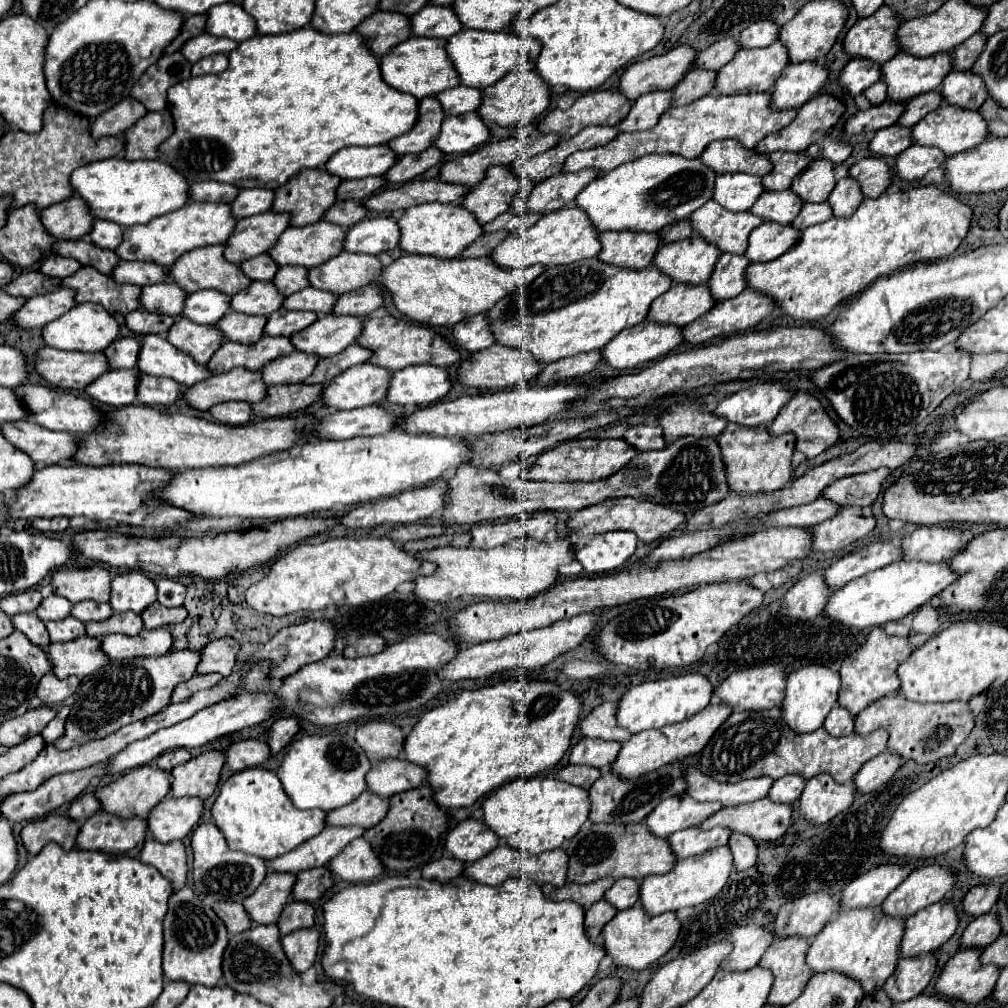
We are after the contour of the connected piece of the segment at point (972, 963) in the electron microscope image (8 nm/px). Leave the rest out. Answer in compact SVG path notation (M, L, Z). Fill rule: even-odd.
M960 949L950 957L936 979L936 993L944 999L962 1003L978 1003L986 999L994 989L998 969L994 965L980 965L980 953L982 949Z

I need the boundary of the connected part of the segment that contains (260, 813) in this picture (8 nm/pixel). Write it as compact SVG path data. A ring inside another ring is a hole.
M244 769L234 773L220 787L218 799L212 805L212 819L234 851L244 851L262 859L274 859L296 849L300 843L318 835L324 829L326 813L322 809L300 811L284 793L280 779L268 769Z

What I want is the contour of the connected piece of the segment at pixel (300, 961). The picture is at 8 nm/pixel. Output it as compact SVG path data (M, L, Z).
M302 929L282 937L282 949L288 955L288 961L296 973L304 973L314 965L314 955L318 953L318 931Z

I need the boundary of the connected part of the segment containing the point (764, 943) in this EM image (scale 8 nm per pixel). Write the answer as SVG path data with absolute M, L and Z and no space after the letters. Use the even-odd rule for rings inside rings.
M746 925L734 929L726 941L732 945L728 957L720 961L720 969L724 971L748 971L758 965L764 949L772 943L774 935L762 927Z

